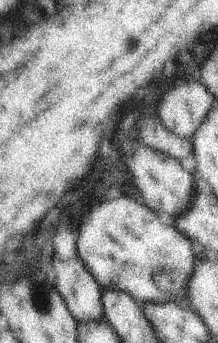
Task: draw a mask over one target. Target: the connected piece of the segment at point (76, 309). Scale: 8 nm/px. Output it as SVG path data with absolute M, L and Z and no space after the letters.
M56 255L52 266L57 273L57 291L66 302L76 323L105 320L102 303L104 290L84 267L82 260L78 257L63 262Z

